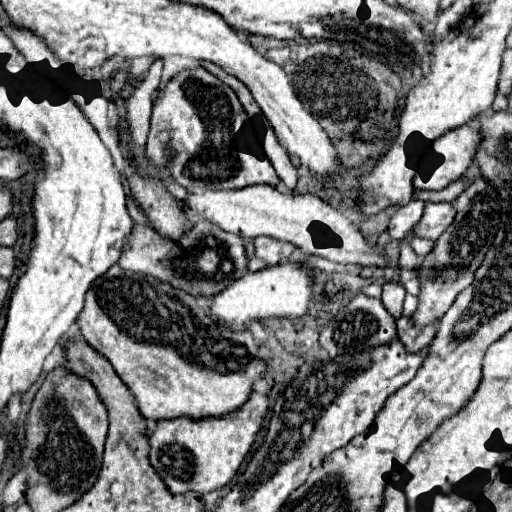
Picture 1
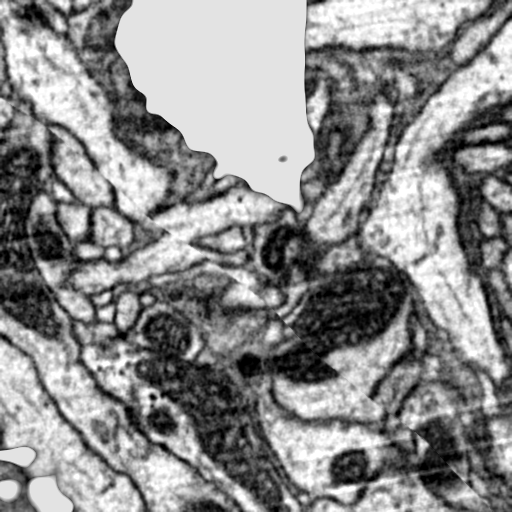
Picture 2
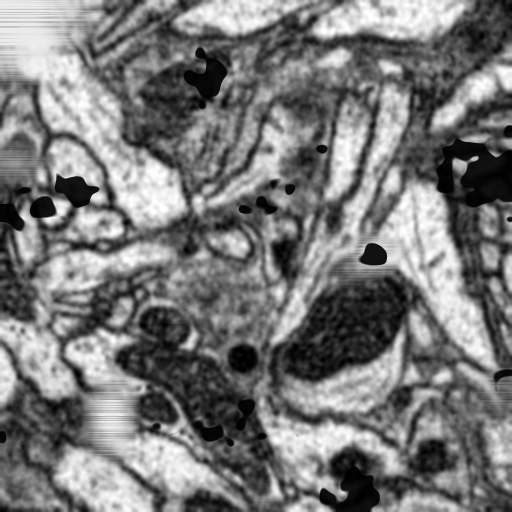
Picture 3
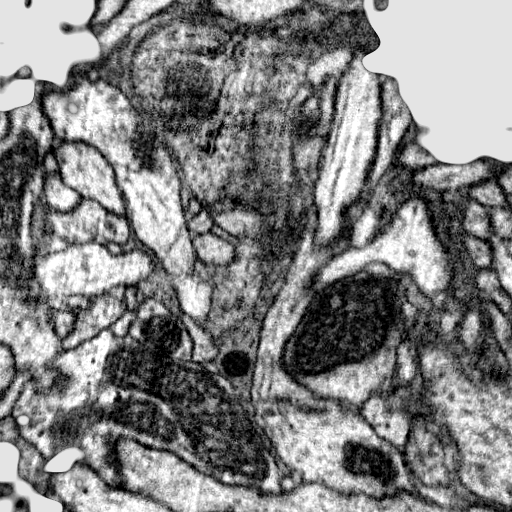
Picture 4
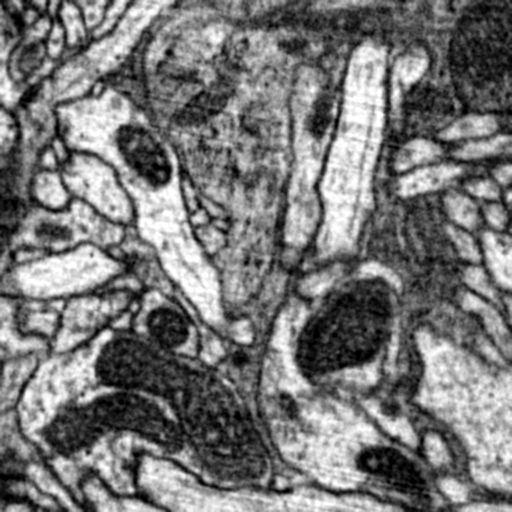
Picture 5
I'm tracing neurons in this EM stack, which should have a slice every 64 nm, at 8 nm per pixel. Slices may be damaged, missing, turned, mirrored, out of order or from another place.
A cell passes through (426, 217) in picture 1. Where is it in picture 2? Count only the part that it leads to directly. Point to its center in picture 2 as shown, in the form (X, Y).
(75, 219)

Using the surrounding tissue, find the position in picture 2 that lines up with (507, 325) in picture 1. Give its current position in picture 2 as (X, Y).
(12, 332)

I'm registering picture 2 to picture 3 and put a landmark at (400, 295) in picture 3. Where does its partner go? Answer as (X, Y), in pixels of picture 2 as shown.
(394, 286)

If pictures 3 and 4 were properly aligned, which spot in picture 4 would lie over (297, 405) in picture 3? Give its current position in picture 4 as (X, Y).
(295, 401)

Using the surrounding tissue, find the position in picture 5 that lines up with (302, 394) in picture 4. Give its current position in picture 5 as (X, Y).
(305, 394)

